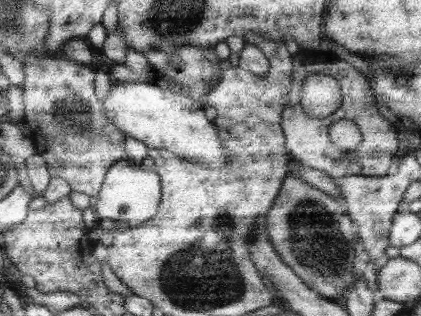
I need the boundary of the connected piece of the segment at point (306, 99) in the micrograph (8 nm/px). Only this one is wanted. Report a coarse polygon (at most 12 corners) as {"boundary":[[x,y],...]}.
{"boundary":[[313,75],[297,105],[323,119],[341,101],[337,79]]}

